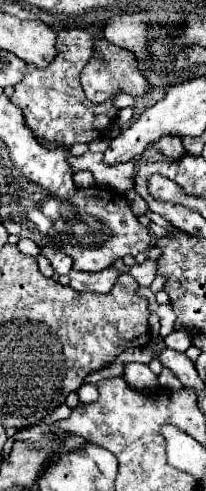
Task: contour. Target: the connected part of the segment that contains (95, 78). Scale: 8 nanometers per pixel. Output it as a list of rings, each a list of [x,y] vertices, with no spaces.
[[[99,33],[97,41],[95,41],[95,57],[81,71],[81,85],[85,89],[85,95],[93,103],[101,103],[101,101],[109,99],[117,91],[123,91],[123,93],[129,93],[129,95],[137,97],[137,95],[141,95],[141,93],[147,91],[149,83],[139,73],[139,69],[135,67],[135,55],[131,51],[123,49],[123,47],[117,47],[117,45],[105,41],[103,35]]]

